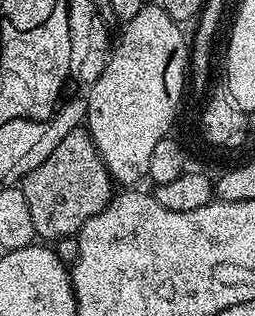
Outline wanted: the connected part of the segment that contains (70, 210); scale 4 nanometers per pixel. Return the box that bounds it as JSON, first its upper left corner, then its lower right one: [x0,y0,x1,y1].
[22,129,114,241]

